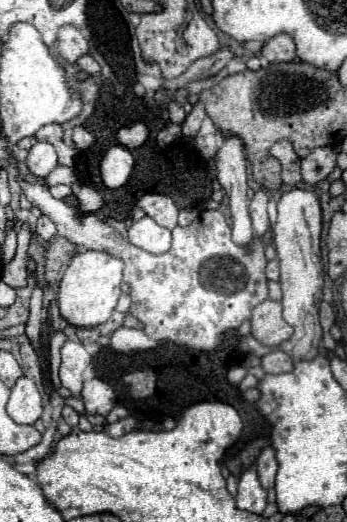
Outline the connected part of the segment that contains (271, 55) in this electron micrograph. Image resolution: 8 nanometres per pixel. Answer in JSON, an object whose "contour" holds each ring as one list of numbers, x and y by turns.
{"contour":[[275,35,271,37,263,49,261,55,269,61,269,63,283,63,283,61,293,61,295,57,295,43,289,35]]}

